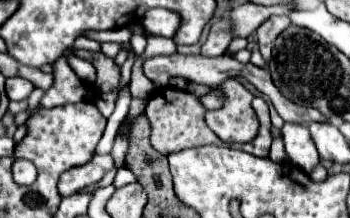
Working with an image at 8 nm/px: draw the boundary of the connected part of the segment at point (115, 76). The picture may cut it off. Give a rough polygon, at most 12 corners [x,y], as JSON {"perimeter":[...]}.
{"perimeter":[[70,49],[96,69],[96,87],[108,93],[118,85],[120,69],[104,53]]}

